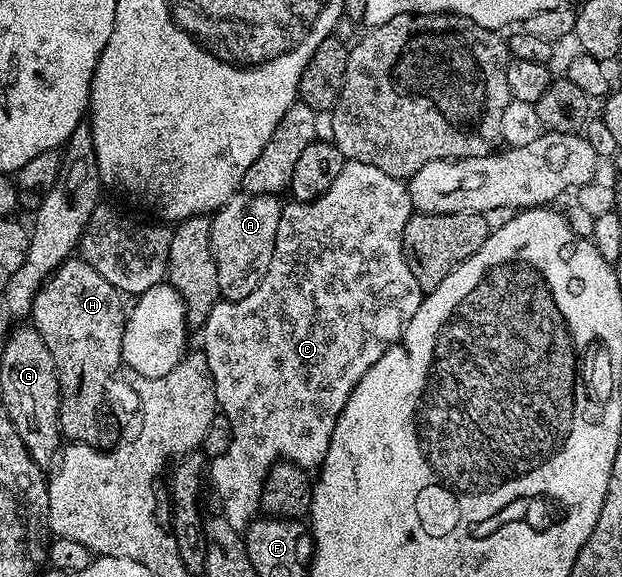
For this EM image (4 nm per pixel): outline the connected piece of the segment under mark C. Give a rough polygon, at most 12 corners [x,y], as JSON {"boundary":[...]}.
{"boundary":[[347,159],[200,328],[245,532],[321,468],[424,293],[403,180]]}

